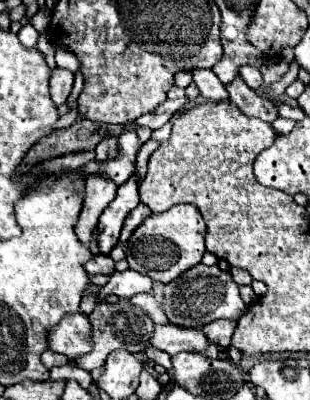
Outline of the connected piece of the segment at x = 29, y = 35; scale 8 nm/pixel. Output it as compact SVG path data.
M27 22L27 24L19 30L17 36L19 36L19 42L21 42L25 48L35 48L35 46L37 46L37 40L39 40L41 34Z

